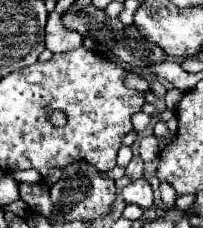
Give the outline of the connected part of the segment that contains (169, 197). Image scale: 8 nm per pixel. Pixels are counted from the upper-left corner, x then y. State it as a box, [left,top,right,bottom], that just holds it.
[159,181,177,207]

